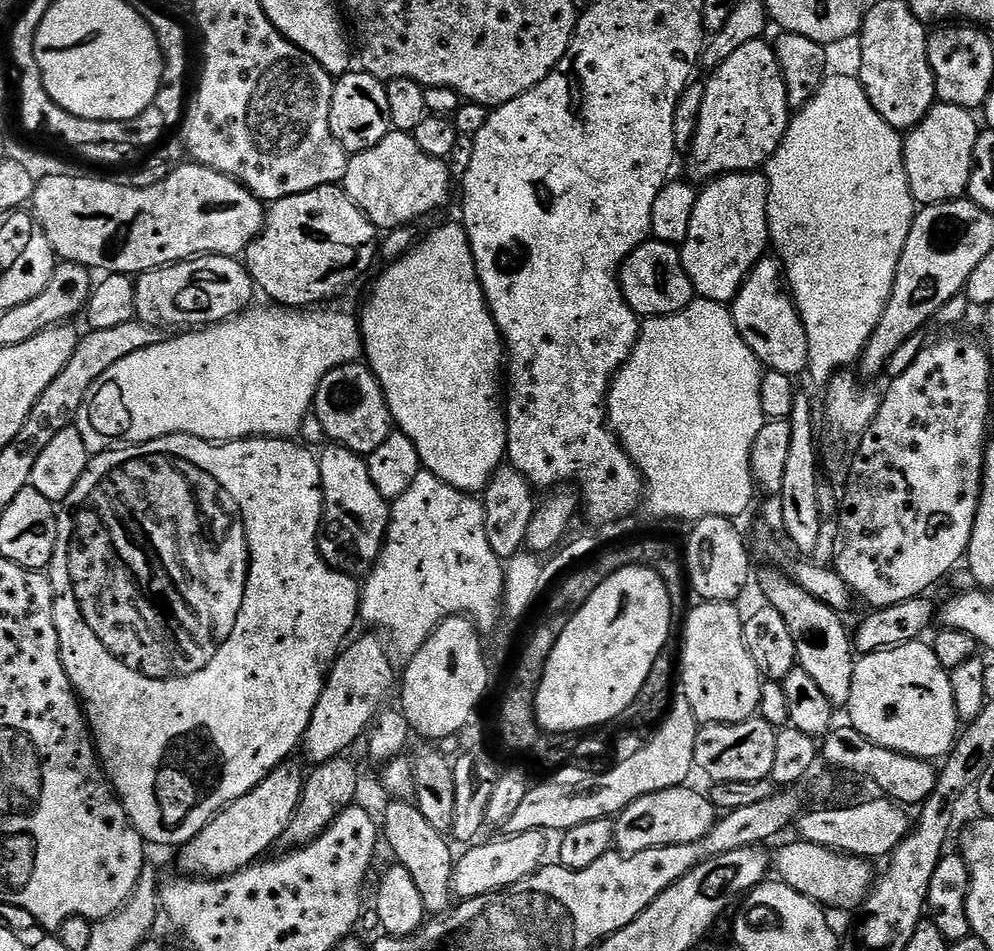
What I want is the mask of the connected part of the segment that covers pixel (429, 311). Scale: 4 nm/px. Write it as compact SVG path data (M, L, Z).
M463 223L444 224L441 228L434 229L421 244L420 241L413 243L403 256L393 259L389 264L392 265L377 278L376 285L372 288L372 297L369 298L364 313L359 313L358 316L366 363L372 369L376 381L379 382L380 388L384 392L395 427L404 432L406 438L410 438L410 442L414 442L423 471L442 478L442 482L457 488L460 492L483 493L484 487L492 481L493 474L497 468L501 467L506 456L508 417L506 404L502 399L502 365L506 360L506 349L500 334L500 327L496 324L492 311L488 308L488 299L484 296L484 288L480 285L480 279L476 273L476 263L468 232Z

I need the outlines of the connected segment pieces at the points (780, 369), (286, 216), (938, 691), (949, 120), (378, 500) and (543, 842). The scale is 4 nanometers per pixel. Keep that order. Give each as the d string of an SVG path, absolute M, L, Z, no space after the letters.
M775 255L760 257L760 261L744 279L744 285L738 290L730 307L738 334L742 334L746 346L754 350L757 360L765 369L793 378L803 377L807 373L810 346L806 330L786 287L783 267Z
M327 184L309 192L275 201L267 209L264 228L260 235L243 253L242 260L252 275L253 285L269 296L271 303L293 310L304 310L309 306L320 306L323 300L340 296L378 256L378 229L371 218L357 206L343 187Z
M913 642L860 656L846 705L847 723L870 742L919 760L939 761L948 755L958 735L950 690L950 672L934 658L927 643Z
M937 102L932 105L926 118L922 118L922 122L918 122L918 126L904 136L904 169L908 189L911 190L912 198L917 205L927 206L941 204L947 200L958 200L967 193L974 158L974 142L978 135L976 120L972 116L975 115L967 108Z
M329 443L324 450L318 456L320 489L324 492L323 531L329 532L333 542L338 547L345 548L350 555L374 562L380 556L384 532L388 529L389 501L382 494L378 494L378 486L370 482L368 462L361 453L333 443Z
M543 831L523 832L522 834L514 834L513 836L509 836L507 834L504 834L504 835L501 835L501 837L502 837L501 840L488 840L485 842L485 844L477 843L475 846L472 846L472 847L477 846L477 848L472 848L469 850L469 852L468 852L468 849L461 851L458 859L455 861L455 863L453 863L453 866L452 866L452 890L453 890L453 893L455 893L455 895L457 897L459 897L459 899L461 901L473 900L474 898L478 898L482 894L490 894L491 892L497 892L498 890L502 890L503 888L509 888L510 886L514 886L514 882L522 882L523 880L526 879L527 876L534 875L536 872L536 869L541 867L541 865L543 865L545 863L544 851L546 851L548 848L548 840L544 836L547 836L547 835L545 835L545 833Z

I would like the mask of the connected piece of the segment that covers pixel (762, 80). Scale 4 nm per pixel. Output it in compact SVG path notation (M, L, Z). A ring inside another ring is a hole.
M767 39L751 40L746 42L746 46L742 46L735 54L730 54L730 58L726 58L726 62L722 62L716 68L711 69L709 80L704 84L704 97L702 98L702 114L698 118L698 130L694 134L694 142L690 149L688 160L688 176L687 179L692 182L711 182L718 176L728 176L732 172L755 172L763 169L767 165L769 158L776 153L778 146L782 142L782 138L788 129L788 121L790 119L790 109L788 107L788 95L786 94L786 82L782 78L782 66L776 57L775 47L771 43L767 44Z

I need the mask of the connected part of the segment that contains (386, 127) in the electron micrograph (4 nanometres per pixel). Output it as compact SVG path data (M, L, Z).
M353 70L339 77L332 85L330 130L349 154L365 152L378 146L378 142L382 142L382 138L393 131L390 98L385 81L374 78L363 70Z

